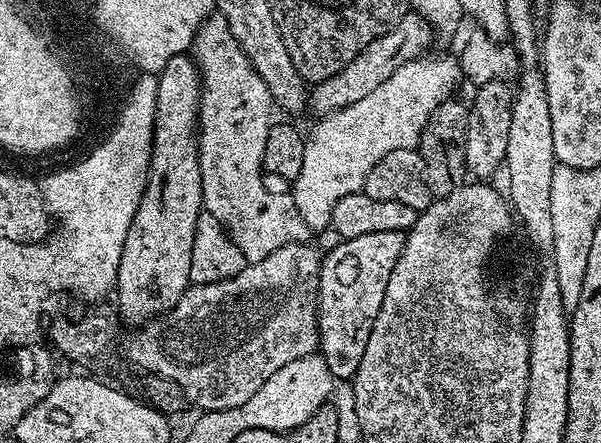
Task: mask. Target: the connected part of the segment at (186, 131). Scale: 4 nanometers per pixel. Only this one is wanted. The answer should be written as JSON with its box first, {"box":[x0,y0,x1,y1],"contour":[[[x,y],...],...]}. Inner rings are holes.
{"box":[116,53,202,324],"contour":[[[188,53],[176,54],[157,75],[157,111],[153,125],[153,151],[149,157],[149,178],[145,181],[145,191],[139,200],[135,220],[127,228],[127,240],[123,240],[123,252],[117,259],[116,313],[122,319],[140,324],[166,314],[183,297],[191,283],[191,254],[195,241],[196,220],[202,212],[201,169],[197,155],[199,123],[197,107],[201,104],[201,73]]]}

